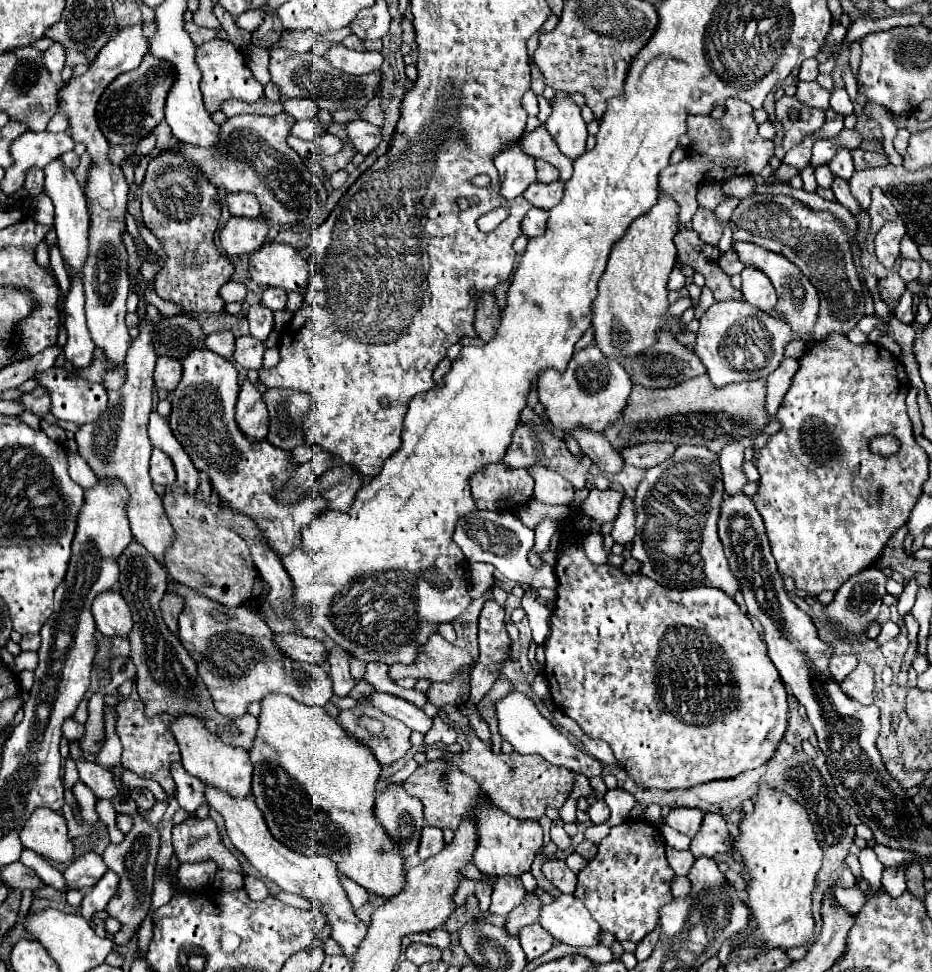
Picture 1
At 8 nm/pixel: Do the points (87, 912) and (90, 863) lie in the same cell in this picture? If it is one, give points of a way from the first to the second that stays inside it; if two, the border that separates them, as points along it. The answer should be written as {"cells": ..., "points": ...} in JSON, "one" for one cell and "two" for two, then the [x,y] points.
{"cells":"two","points":[[84,892],[87,889],[92,888],[92,886],[95,886],[96,882],[99,882],[100,878],[103,878],[103,875],[109,869]]}

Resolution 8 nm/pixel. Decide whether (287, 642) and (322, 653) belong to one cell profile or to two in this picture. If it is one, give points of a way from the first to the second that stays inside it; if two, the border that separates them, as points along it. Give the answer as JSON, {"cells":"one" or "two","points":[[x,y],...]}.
{"cells":"one","points":[[305,644]]}

